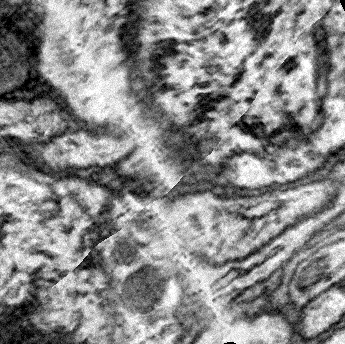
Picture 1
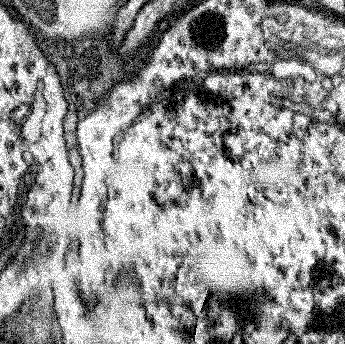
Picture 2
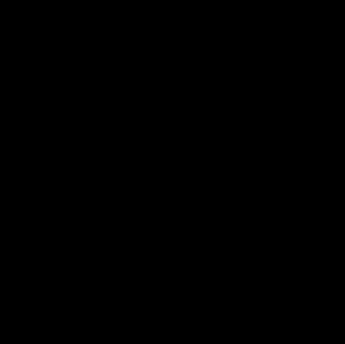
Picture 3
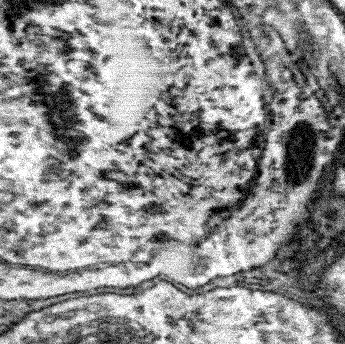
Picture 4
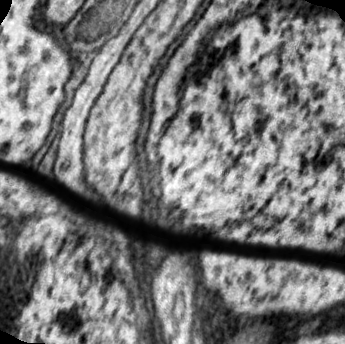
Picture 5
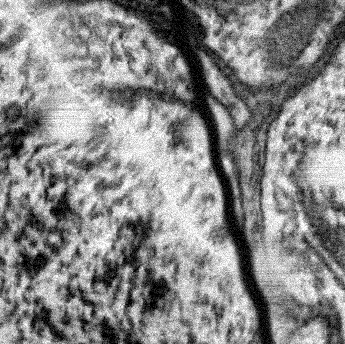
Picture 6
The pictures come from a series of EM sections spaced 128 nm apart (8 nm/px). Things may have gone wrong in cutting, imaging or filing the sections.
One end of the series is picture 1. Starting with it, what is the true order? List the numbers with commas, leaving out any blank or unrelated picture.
1, 5, 6, 2, 4

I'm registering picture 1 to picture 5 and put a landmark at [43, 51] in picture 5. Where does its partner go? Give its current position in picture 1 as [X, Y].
[296, 315]

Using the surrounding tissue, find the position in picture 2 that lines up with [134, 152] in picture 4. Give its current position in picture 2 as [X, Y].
[204, 195]

